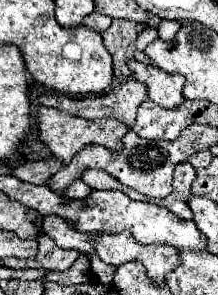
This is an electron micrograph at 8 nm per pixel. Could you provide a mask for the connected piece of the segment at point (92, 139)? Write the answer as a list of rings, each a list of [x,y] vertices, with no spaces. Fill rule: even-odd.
[[[40,106],[40,110],[38,110],[38,128],[40,128],[42,142],[64,164],[68,164],[82,148],[94,146],[94,144],[110,148],[112,152],[122,152],[122,138],[128,132],[128,128],[118,120],[110,120],[110,118],[106,118],[106,120],[80,120],[78,116],[70,116],[68,112],[60,112],[56,108],[46,108],[46,106]]]

